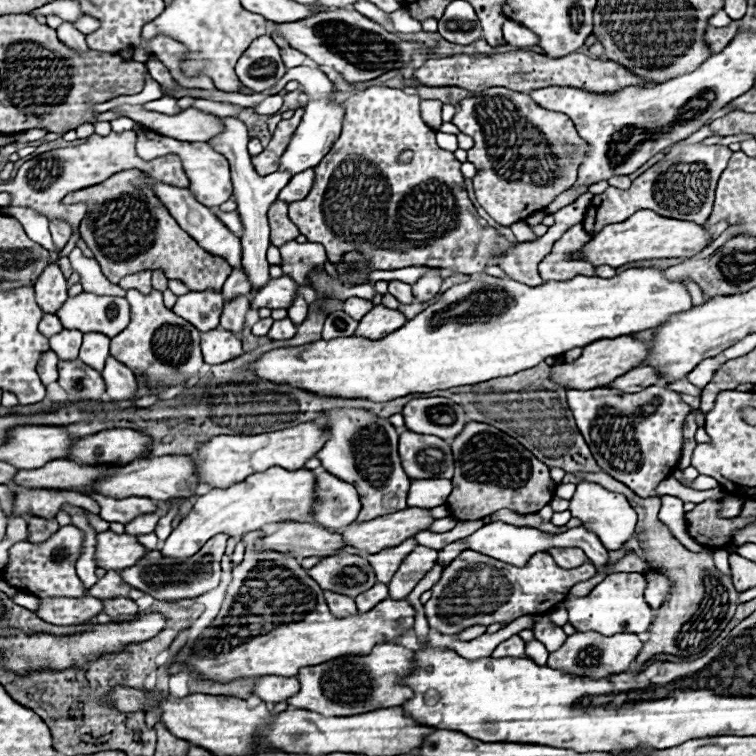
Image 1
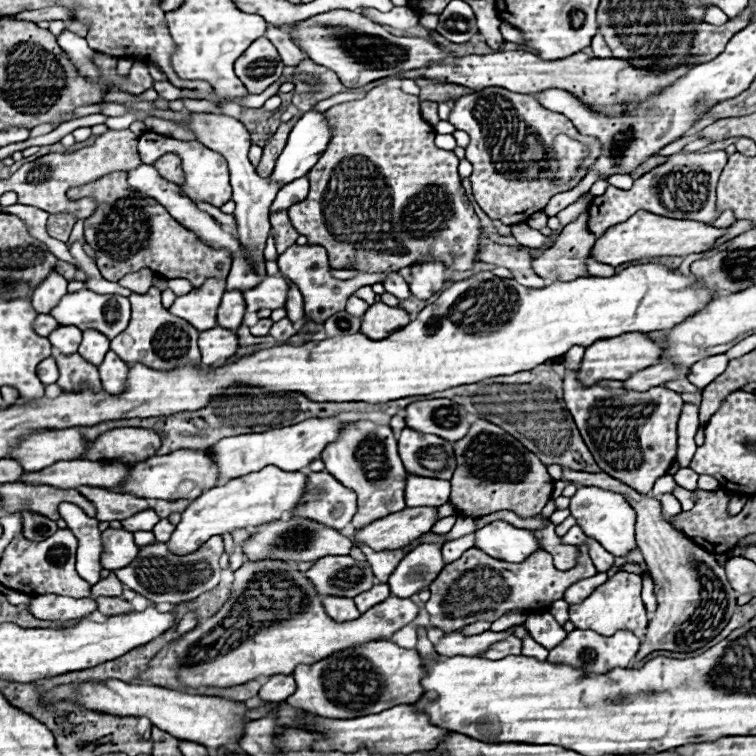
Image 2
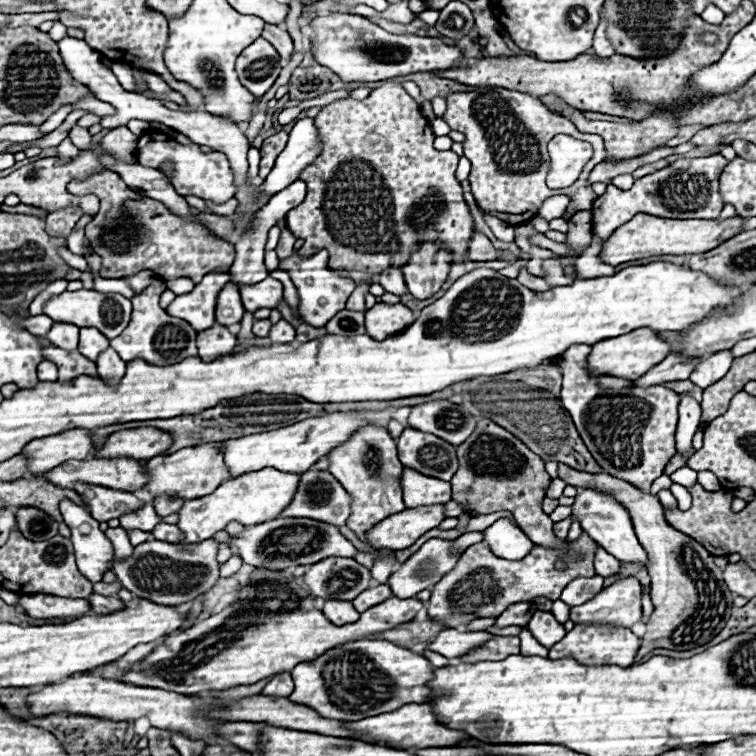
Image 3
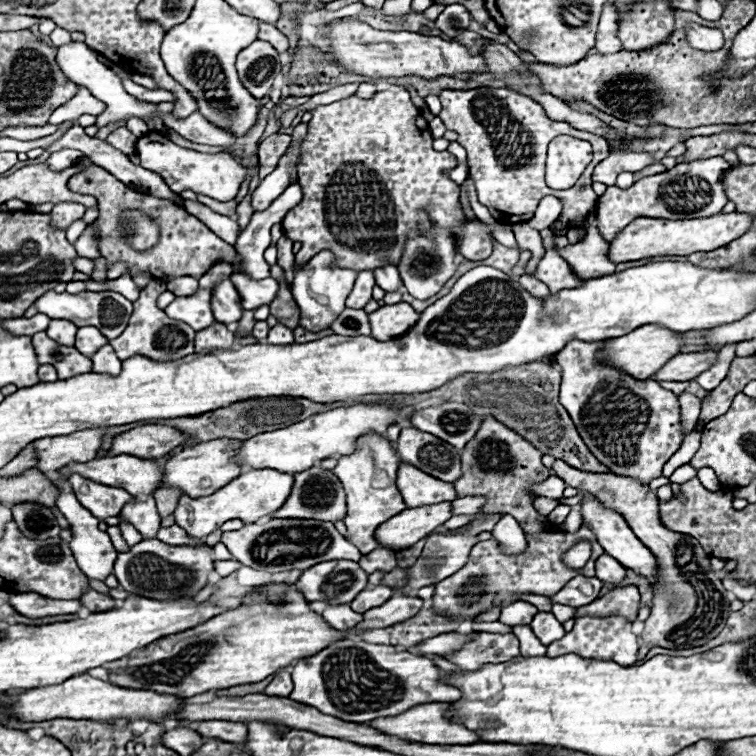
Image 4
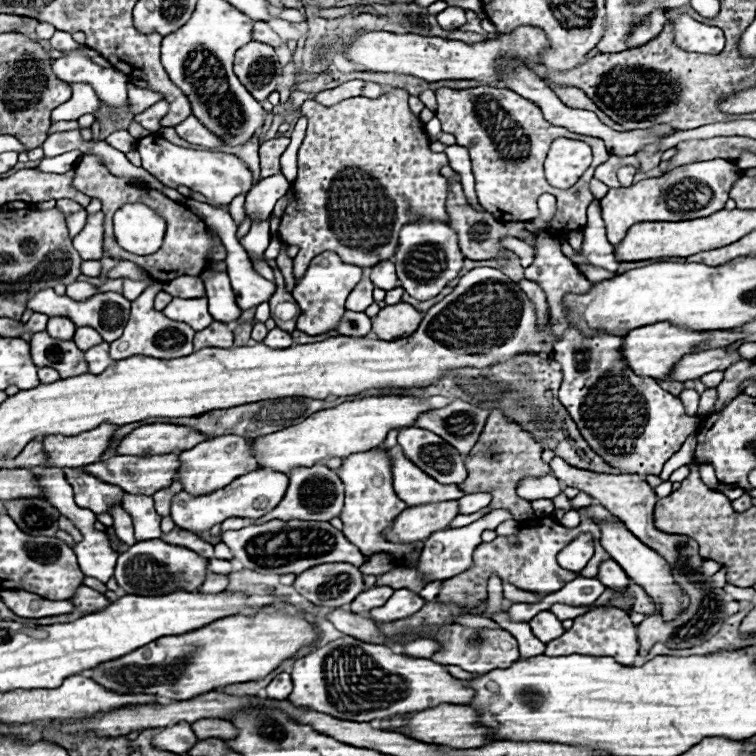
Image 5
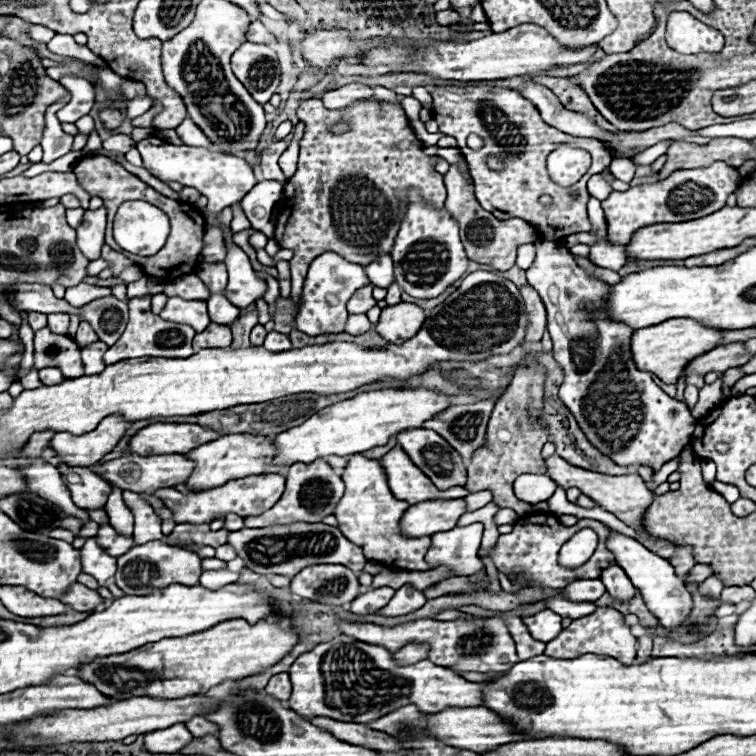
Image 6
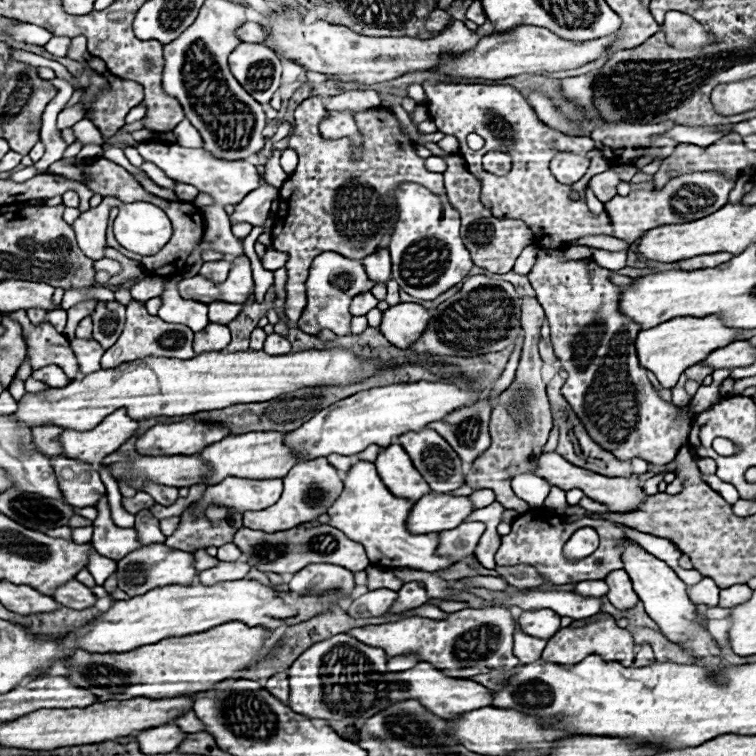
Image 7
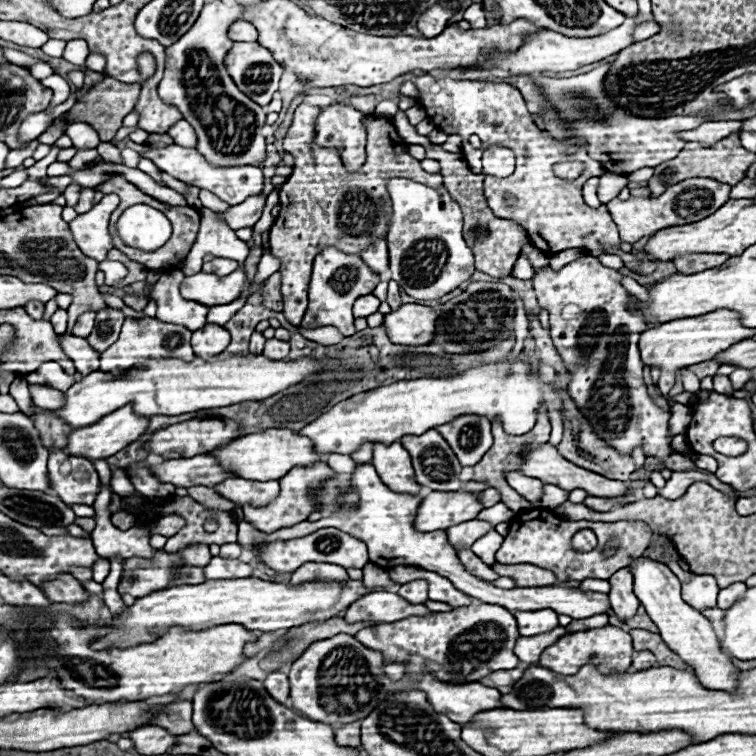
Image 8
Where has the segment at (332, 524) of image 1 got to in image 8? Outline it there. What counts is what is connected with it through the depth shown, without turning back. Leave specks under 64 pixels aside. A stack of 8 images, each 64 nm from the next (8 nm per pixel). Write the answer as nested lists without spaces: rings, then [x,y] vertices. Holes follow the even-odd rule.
[[[318,462],[314,466],[296,466],[292,468],[286,476],[282,476],[278,482],[280,482],[280,494],[266,506],[262,508],[254,508],[252,504],[248,504],[248,508],[242,508],[244,510],[244,518],[254,524],[258,530],[262,532],[276,532],[280,528],[286,528],[286,526],[294,526],[298,522],[304,522],[312,512],[318,510],[318,506],[310,500],[310,492],[316,490],[320,486],[322,480],[326,478],[332,478],[334,476],[334,470],[328,468],[326,462]]]

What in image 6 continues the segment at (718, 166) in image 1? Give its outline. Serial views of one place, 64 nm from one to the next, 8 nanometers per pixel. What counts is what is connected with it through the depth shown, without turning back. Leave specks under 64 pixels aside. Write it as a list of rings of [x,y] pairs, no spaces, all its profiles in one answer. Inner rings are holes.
[[[712,164],[708,168],[692,168],[692,170],[678,170],[672,176],[668,176],[662,182],[634,186],[626,192],[612,192],[604,202],[604,214],[608,222],[608,238],[614,244],[628,244],[630,236],[638,228],[644,228],[646,224],[664,224],[670,220],[696,220],[698,216],[708,216],[710,212],[716,212],[718,208],[726,206],[726,198],[738,188],[734,174],[720,172],[718,164]]]

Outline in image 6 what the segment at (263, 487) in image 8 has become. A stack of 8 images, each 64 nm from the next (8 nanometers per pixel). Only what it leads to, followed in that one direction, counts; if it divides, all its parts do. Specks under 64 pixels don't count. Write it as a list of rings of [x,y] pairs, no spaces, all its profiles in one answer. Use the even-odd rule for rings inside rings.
[[[260,474],[260,476],[246,476],[246,478],[238,478],[238,480],[228,480],[226,484],[212,488],[212,490],[202,490],[198,494],[180,494],[174,488],[160,488],[158,492],[154,492],[154,496],[158,496],[166,508],[174,510],[174,520],[178,524],[188,522],[188,524],[210,524],[216,516],[220,514],[238,514],[238,516],[256,516],[262,514],[264,510],[272,508],[282,492],[284,492],[284,476],[280,474]]]

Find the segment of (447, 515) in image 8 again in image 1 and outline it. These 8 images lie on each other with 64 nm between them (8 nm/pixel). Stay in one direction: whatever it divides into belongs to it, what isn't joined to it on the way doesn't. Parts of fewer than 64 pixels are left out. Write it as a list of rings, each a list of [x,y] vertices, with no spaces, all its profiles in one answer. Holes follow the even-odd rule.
[[[406,508],[362,524],[354,522],[340,534],[344,536],[348,546],[376,554],[380,550],[394,548],[408,538],[414,538],[422,530],[428,530],[432,520],[434,518],[430,510],[426,508]]]

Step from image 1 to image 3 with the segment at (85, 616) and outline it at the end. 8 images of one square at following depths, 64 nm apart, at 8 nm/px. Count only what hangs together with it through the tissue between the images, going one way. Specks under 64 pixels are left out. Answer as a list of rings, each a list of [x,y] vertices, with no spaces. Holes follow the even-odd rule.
[[[30,594],[20,596],[18,606],[32,618],[64,618],[64,616],[82,616],[90,610],[90,604],[84,598],[58,598],[58,596],[42,596]]]

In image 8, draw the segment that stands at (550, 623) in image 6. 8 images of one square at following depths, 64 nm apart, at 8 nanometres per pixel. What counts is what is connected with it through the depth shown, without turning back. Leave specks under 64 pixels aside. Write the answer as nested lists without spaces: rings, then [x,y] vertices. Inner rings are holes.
[[[554,610],[517,611],[516,621],[522,636],[536,636],[550,632],[558,626],[558,614]]]

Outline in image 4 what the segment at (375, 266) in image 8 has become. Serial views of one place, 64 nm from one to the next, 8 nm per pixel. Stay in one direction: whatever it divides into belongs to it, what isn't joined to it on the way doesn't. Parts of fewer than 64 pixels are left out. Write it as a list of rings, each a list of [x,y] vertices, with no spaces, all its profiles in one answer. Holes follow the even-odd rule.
[[[392,264],[382,266],[382,268],[376,268],[374,270],[374,280],[376,280],[376,286],[380,286],[386,292],[394,292],[394,290],[398,290],[402,286],[402,280],[398,276],[398,270]]]

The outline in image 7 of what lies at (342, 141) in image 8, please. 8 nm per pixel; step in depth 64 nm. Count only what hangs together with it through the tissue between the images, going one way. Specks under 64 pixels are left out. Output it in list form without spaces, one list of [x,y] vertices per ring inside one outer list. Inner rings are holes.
[[[328,110],[326,118],[320,124],[320,134],[330,138],[330,140],[350,138],[352,156],[358,158],[358,148],[362,146],[362,138],[358,136],[358,126],[356,126],[356,120],[354,120],[354,112],[350,112],[350,110],[342,110],[342,112]]]

